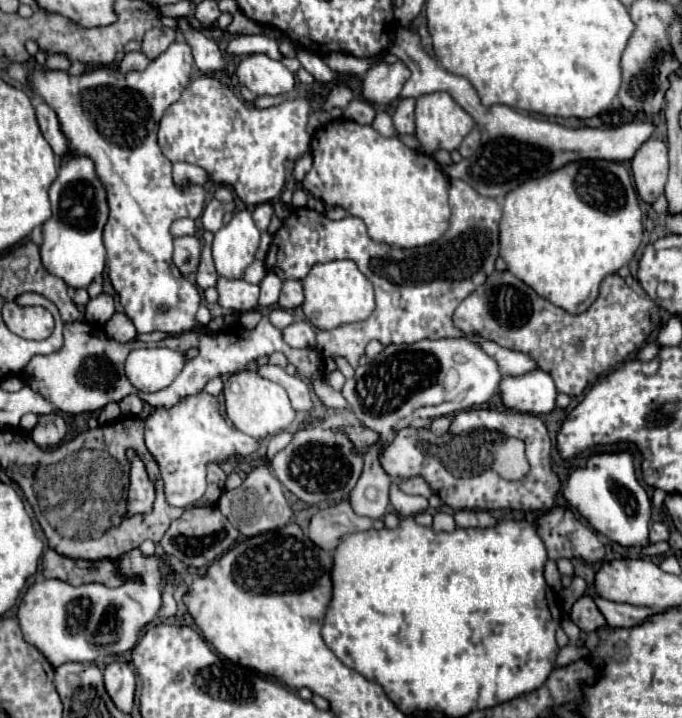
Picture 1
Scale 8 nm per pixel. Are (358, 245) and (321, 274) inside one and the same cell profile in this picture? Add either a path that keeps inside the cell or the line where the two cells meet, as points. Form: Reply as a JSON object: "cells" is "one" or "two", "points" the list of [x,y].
{"cells":"two","points":[[302,281],[309,275],[311,268],[314,268],[317,264],[331,262],[331,260],[354,260],[358,264],[359,270],[365,275]]}

